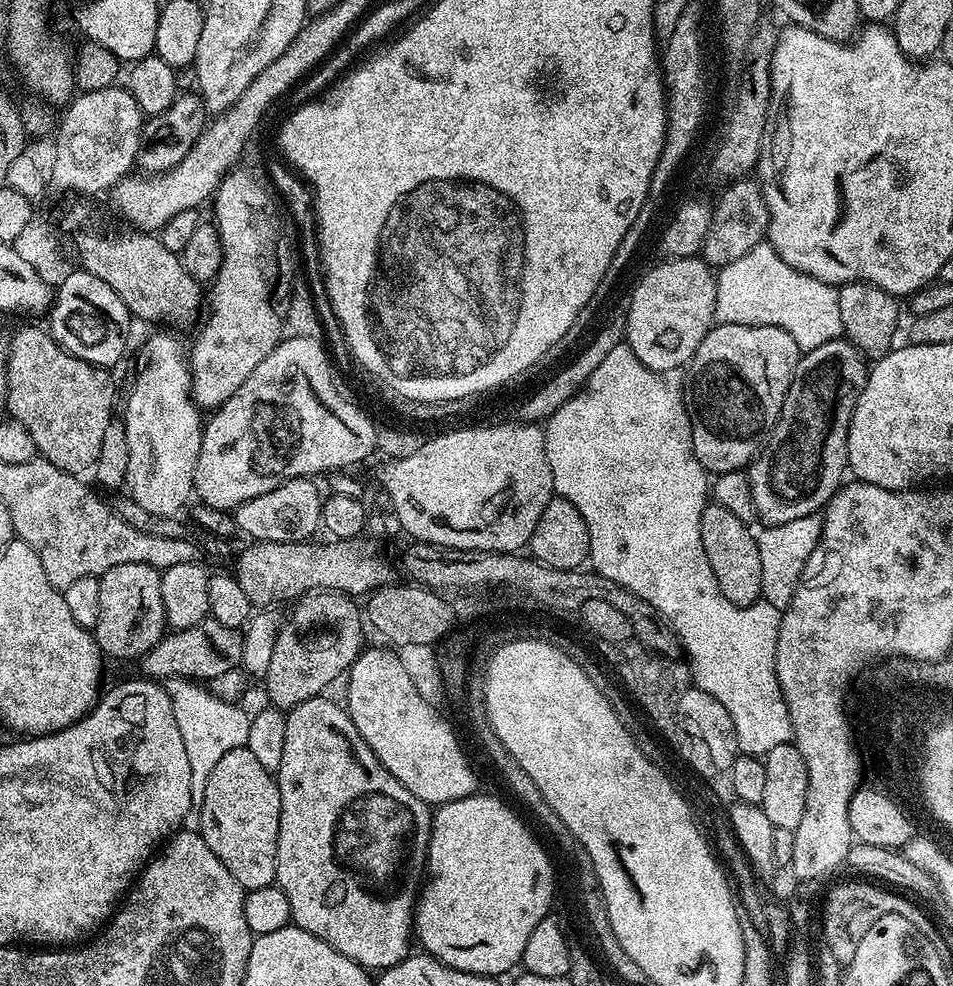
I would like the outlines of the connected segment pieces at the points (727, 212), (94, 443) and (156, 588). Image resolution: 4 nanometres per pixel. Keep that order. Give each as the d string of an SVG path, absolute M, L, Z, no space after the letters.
M755 179L734 180L725 188L728 189L721 194L720 201L715 201L710 220L710 230L706 232L706 242L702 249L702 259L714 270L730 266L730 262L734 262L737 258L742 258L742 254L748 253L749 250L754 250L754 246L758 246L765 239L768 230L766 202L759 183Z
M43 327L40 328L24 328L16 337L14 335L11 337L8 346L8 407L6 412L11 419L22 422L22 426L26 426L30 438L34 438L34 446L36 447L37 453L39 453L43 459L54 462L54 466L58 466L58 470L84 474L87 468L88 471L95 469L98 450L102 450L102 437L106 434L106 426L110 426L114 422L112 407L114 407L115 404L117 407L118 396L116 400L116 388L112 385L113 373L107 368L99 368L90 362L82 362L82 358L74 358L74 354L70 354L66 351L66 349L52 337L51 332L45 330Z
M126 562L126 566L114 566L99 576L100 600L94 635L105 657L139 661L166 634L160 574L161 569L154 566Z

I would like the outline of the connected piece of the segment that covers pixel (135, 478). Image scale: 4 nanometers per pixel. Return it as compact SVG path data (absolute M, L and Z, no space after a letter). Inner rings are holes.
M164 331L168 332L156 332L145 342L140 352L141 372L133 378L128 388L128 397L122 400L122 423L126 430L126 442L130 442L130 466L126 466L124 482L127 495L138 502L138 506L150 510L150 514L176 516L179 508L187 502L188 495L191 497L194 492L204 430L201 409L197 408L192 399L192 369L186 355L186 344L176 337L179 335L175 331Z

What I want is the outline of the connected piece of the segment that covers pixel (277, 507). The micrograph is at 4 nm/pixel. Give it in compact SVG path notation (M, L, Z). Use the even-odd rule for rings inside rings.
M303 476L302 478L294 478L287 480L278 485L274 490L270 490L266 494L258 494L258 498L250 498L245 504L240 504L234 509L237 529L241 533L252 536L253 541L259 542L265 540L266 542L282 542L283 544L302 544L313 539L312 536L317 531L321 531L322 525L320 522L320 515L322 514L322 506L324 505L322 499L322 488L316 485L315 479Z

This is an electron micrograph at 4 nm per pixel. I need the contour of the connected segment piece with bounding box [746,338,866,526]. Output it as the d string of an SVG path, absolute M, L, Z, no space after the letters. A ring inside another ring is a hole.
M847 338L839 340L831 340L822 346L818 346L814 350L804 352L800 357L796 373L792 379L790 390L784 399L784 405L780 411L780 417L776 423L776 429L768 437L768 443L764 445L759 456L748 465L746 471L748 474L748 481L750 482L750 494L754 498L754 506L756 507L756 515L765 525L771 526L774 524L785 524L786 522L794 522L794 518L806 518L807 516L815 516L828 504L833 496L840 491L842 481L846 476L846 469L848 468L848 435L850 434L850 418L854 414L854 406L856 405L856 397L860 395L862 386L864 385L864 378L866 375L865 357L862 355L860 349L855 348Z

